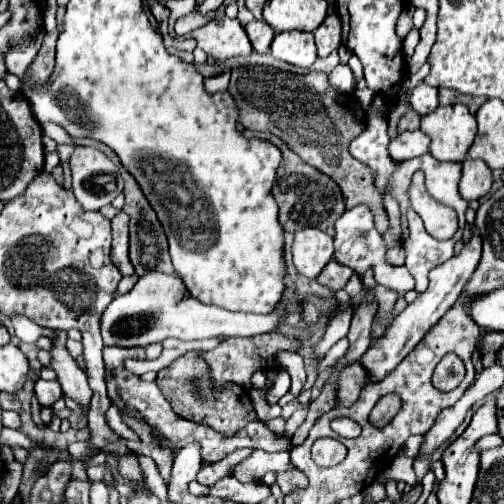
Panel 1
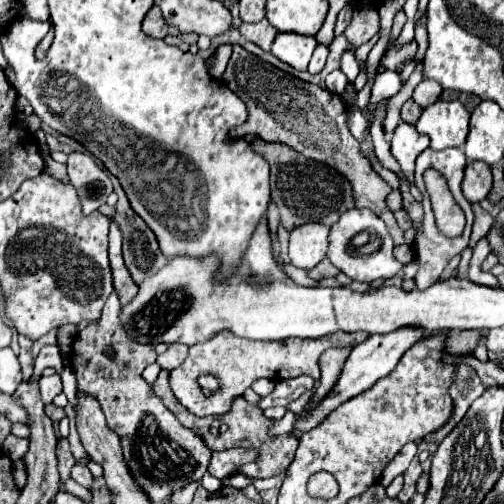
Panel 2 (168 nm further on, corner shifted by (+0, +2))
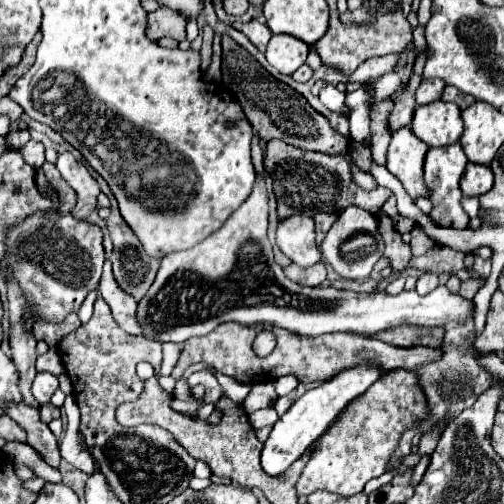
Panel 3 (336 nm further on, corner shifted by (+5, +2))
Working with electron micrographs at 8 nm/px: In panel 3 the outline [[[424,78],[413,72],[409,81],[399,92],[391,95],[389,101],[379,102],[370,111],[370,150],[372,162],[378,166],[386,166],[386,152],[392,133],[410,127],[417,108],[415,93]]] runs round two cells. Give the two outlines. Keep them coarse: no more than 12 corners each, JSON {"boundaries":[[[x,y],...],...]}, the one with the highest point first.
{"boundaries":[[[413,72],[391,95],[389,131],[410,127],[417,108],[415,93],[424,78]],[[379,102],[370,111],[372,162],[386,166],[392,132],[387,119],[392,102]]]}

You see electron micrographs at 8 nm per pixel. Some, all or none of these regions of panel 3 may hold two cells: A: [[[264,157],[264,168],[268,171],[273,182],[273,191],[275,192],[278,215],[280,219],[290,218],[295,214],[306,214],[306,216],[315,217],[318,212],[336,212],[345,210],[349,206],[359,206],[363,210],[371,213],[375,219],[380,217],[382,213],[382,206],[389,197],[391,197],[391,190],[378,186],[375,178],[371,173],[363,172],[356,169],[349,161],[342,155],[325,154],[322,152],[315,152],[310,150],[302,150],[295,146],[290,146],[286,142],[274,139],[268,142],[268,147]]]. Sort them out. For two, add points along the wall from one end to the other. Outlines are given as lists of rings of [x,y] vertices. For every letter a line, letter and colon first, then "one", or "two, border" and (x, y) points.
A: two, border (351, 164), (351, 175), (356, 183), (364, 189), (372, 189), (377, 186)

